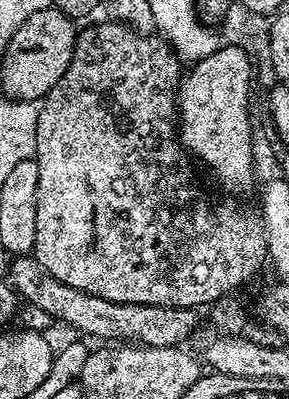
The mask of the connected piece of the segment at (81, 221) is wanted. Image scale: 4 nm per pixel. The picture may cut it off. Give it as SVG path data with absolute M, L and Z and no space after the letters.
M104 20L98 26L93 26L90 30L82 29L77 40L77 49L73 52L73 59L67 68L67 72L63 72L63 76L59 80L59 84L55 84L55 88L51 88L51 92L45 95L41 109L37 111L37 153L35 155L39 164L39 192L37 193L37 207L35 208L35 248L32 257L37 259L39 265L47 272L51 272L51 276L55 276L55 280L59 280L63 284L71 284L71 288L79 288L88 294L94 294L100 298L106 298L112 302L122 302L123 304L147 304L148 306L178 306L179 308L202 308L208 307L210 304L219 301L221 298L230 297L244 282L249 282L261 270L261 265L266 265L269 256L269 241L265 238L265 228L260 217L257 218L249 210L244 210L237 202L208 202L203 195L197 191L197 186L193 183L193 166L190 155L184 146L181 145L179 137L179 91L181 89L181 79L183 77L182 59L178 53L169 45L161 36L154 34L141 34L132 27L122 22Z

